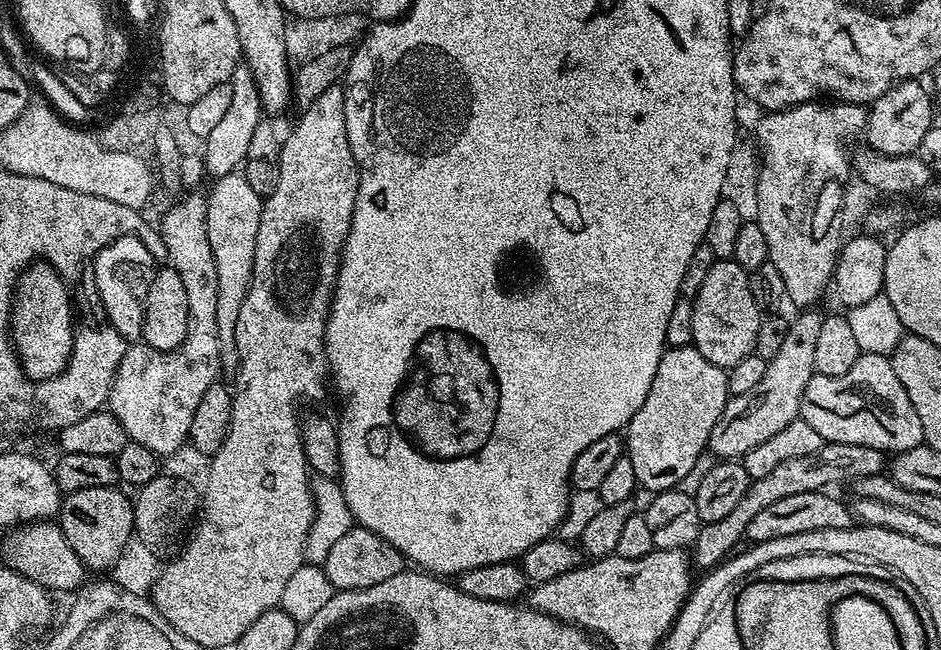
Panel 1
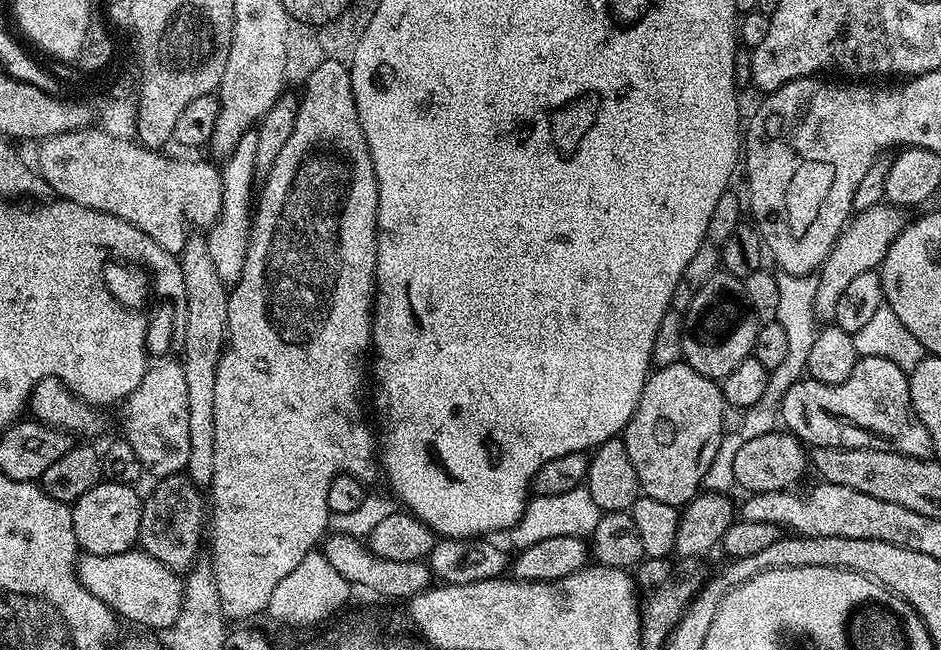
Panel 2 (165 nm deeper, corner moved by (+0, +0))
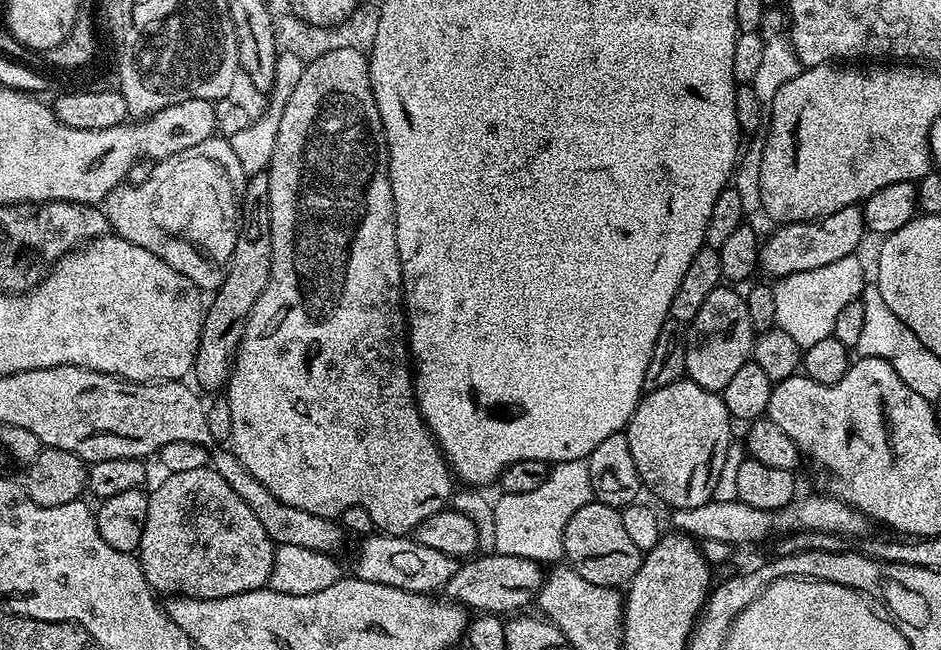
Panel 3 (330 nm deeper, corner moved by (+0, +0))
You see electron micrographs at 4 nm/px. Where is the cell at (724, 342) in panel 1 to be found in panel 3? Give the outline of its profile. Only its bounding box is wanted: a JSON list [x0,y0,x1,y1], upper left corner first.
[684,286,754,393]

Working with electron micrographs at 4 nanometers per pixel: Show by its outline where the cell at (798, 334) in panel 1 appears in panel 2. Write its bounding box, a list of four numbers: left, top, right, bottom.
[813,202,906,321]

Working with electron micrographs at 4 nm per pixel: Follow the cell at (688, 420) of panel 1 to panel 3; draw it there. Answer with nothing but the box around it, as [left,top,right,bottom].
[626,378,734,509]

